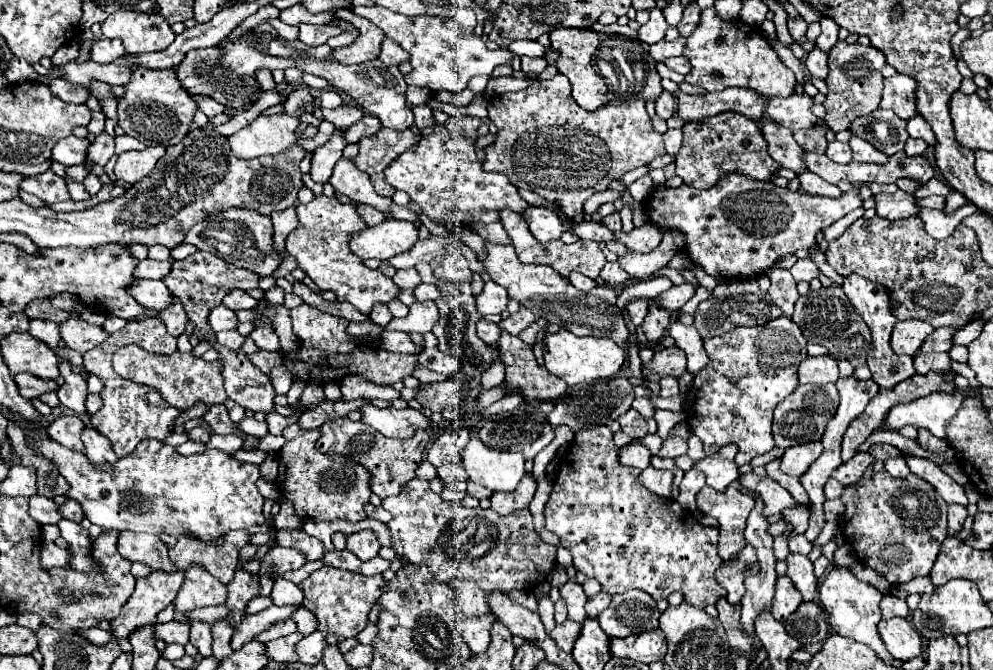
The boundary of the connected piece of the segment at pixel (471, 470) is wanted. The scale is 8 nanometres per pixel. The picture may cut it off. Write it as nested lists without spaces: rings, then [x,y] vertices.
[[[470,438],[462,450],[462,464],[468,472],[468,480],[462,481],[482,484],[494,492],[512,492],[526,474],[522,454],[492,450],[478,438]]]

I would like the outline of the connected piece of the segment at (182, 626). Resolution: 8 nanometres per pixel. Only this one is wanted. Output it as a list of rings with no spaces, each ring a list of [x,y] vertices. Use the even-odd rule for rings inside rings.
[[[166,622],[166,624],[156,624],[154,626],[154,638],[164,640],[166,644],[188,644],[188,634],[190,634],[190,624],[188,622]]]

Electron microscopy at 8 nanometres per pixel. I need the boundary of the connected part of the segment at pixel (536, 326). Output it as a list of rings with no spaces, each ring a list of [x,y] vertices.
[[[540,318],[538,322],[534,322],[534,324],[532,324],[532,326],[528,326],[526,330],[522,330],[518,336],[522,338],[522,342],[524,342],[524,344],[532,346],[532,344],[534,344],[534,340],[536,340],[538,330],[540,330],[540,328],[546,328],[546,326],[548,326],[548,322],[544,322],[544,318]]]

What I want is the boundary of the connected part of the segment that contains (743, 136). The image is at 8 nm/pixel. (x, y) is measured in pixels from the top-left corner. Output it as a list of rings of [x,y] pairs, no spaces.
[[[732,110],[720,112],[712,118],[686,122],[682,130],[684,130],[684,142],[680,146],[680,152],[676,154],[674,164],[676,164],[676,174],[682,178],[684,184],[692,188],[708,190],[730,172],[744,174],[752,180],[770,180],[782,168],[776,160],[770,158],[766,140],[758,124]]]

